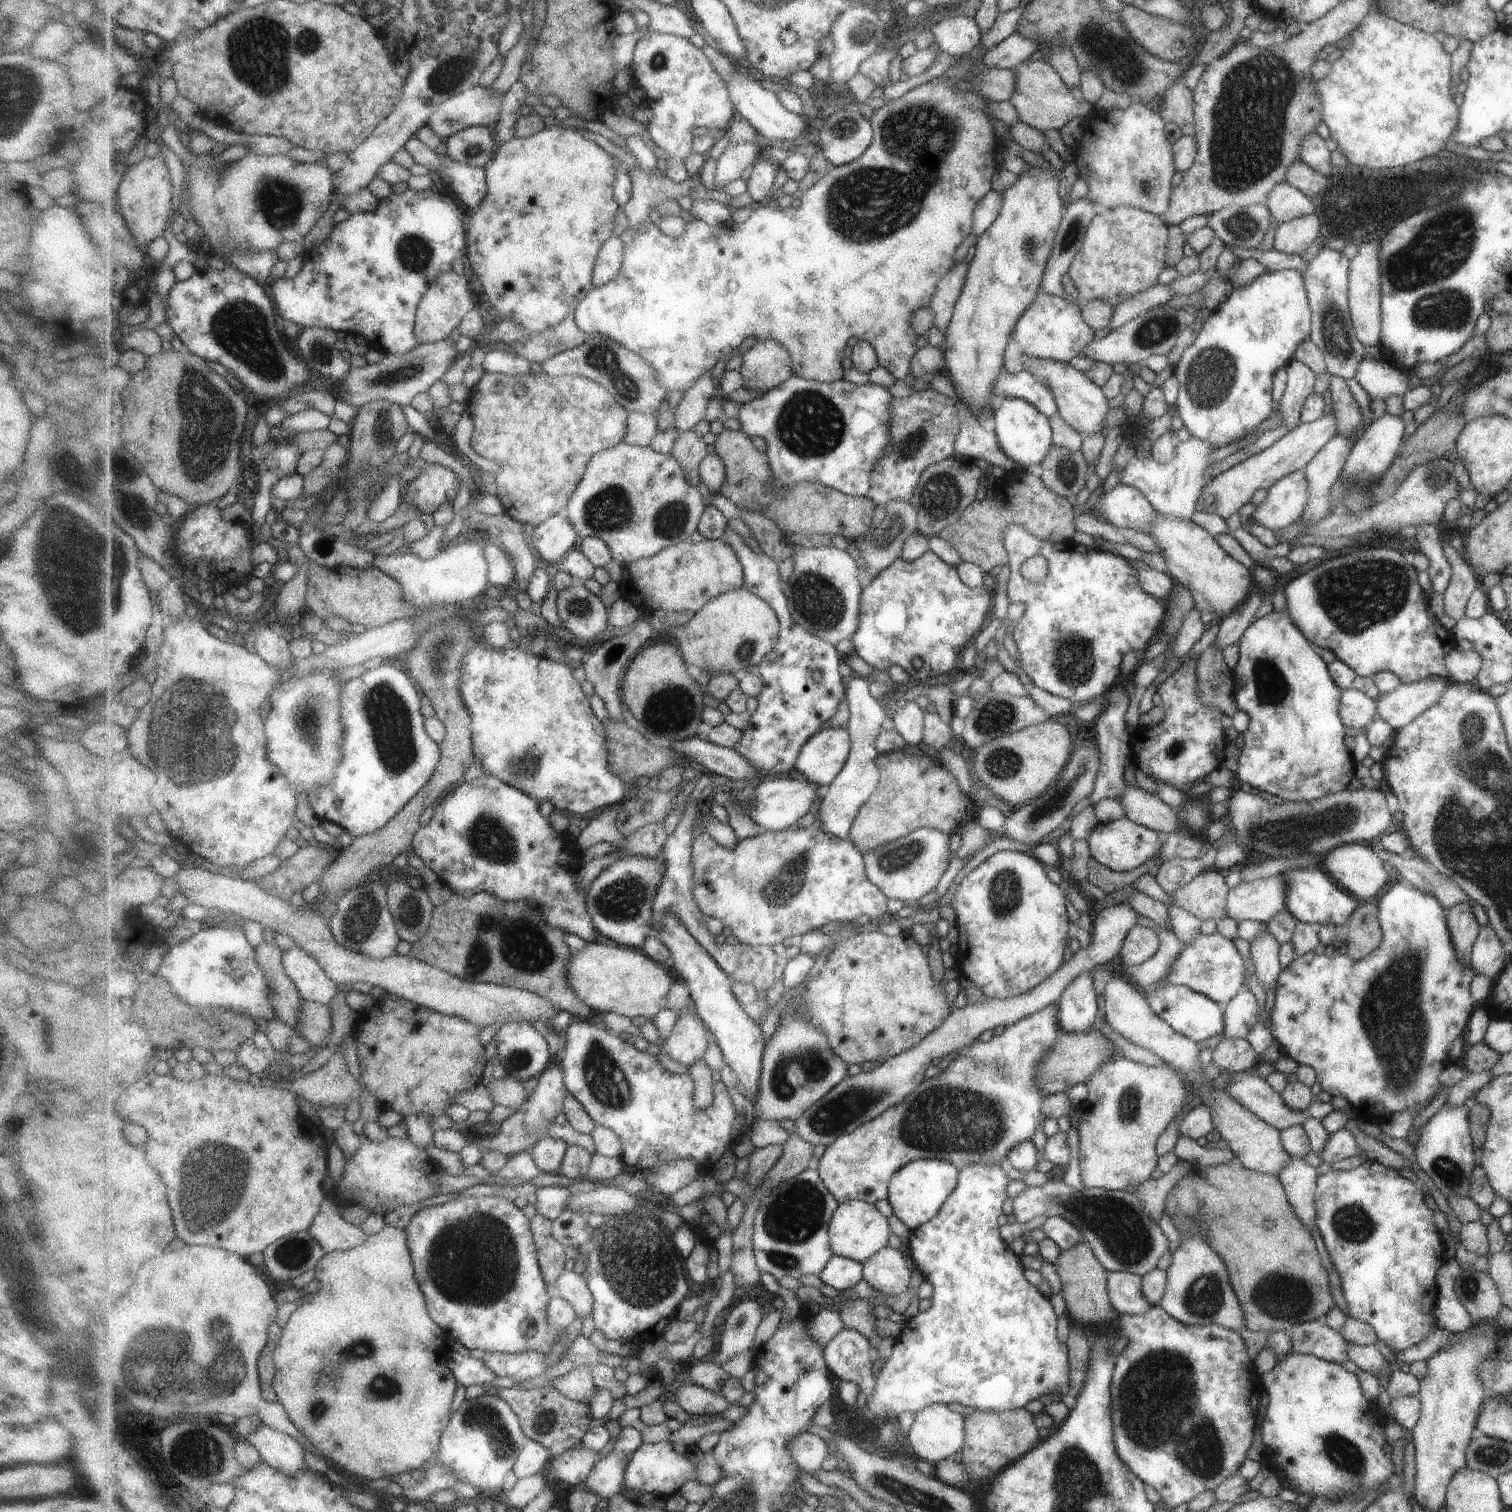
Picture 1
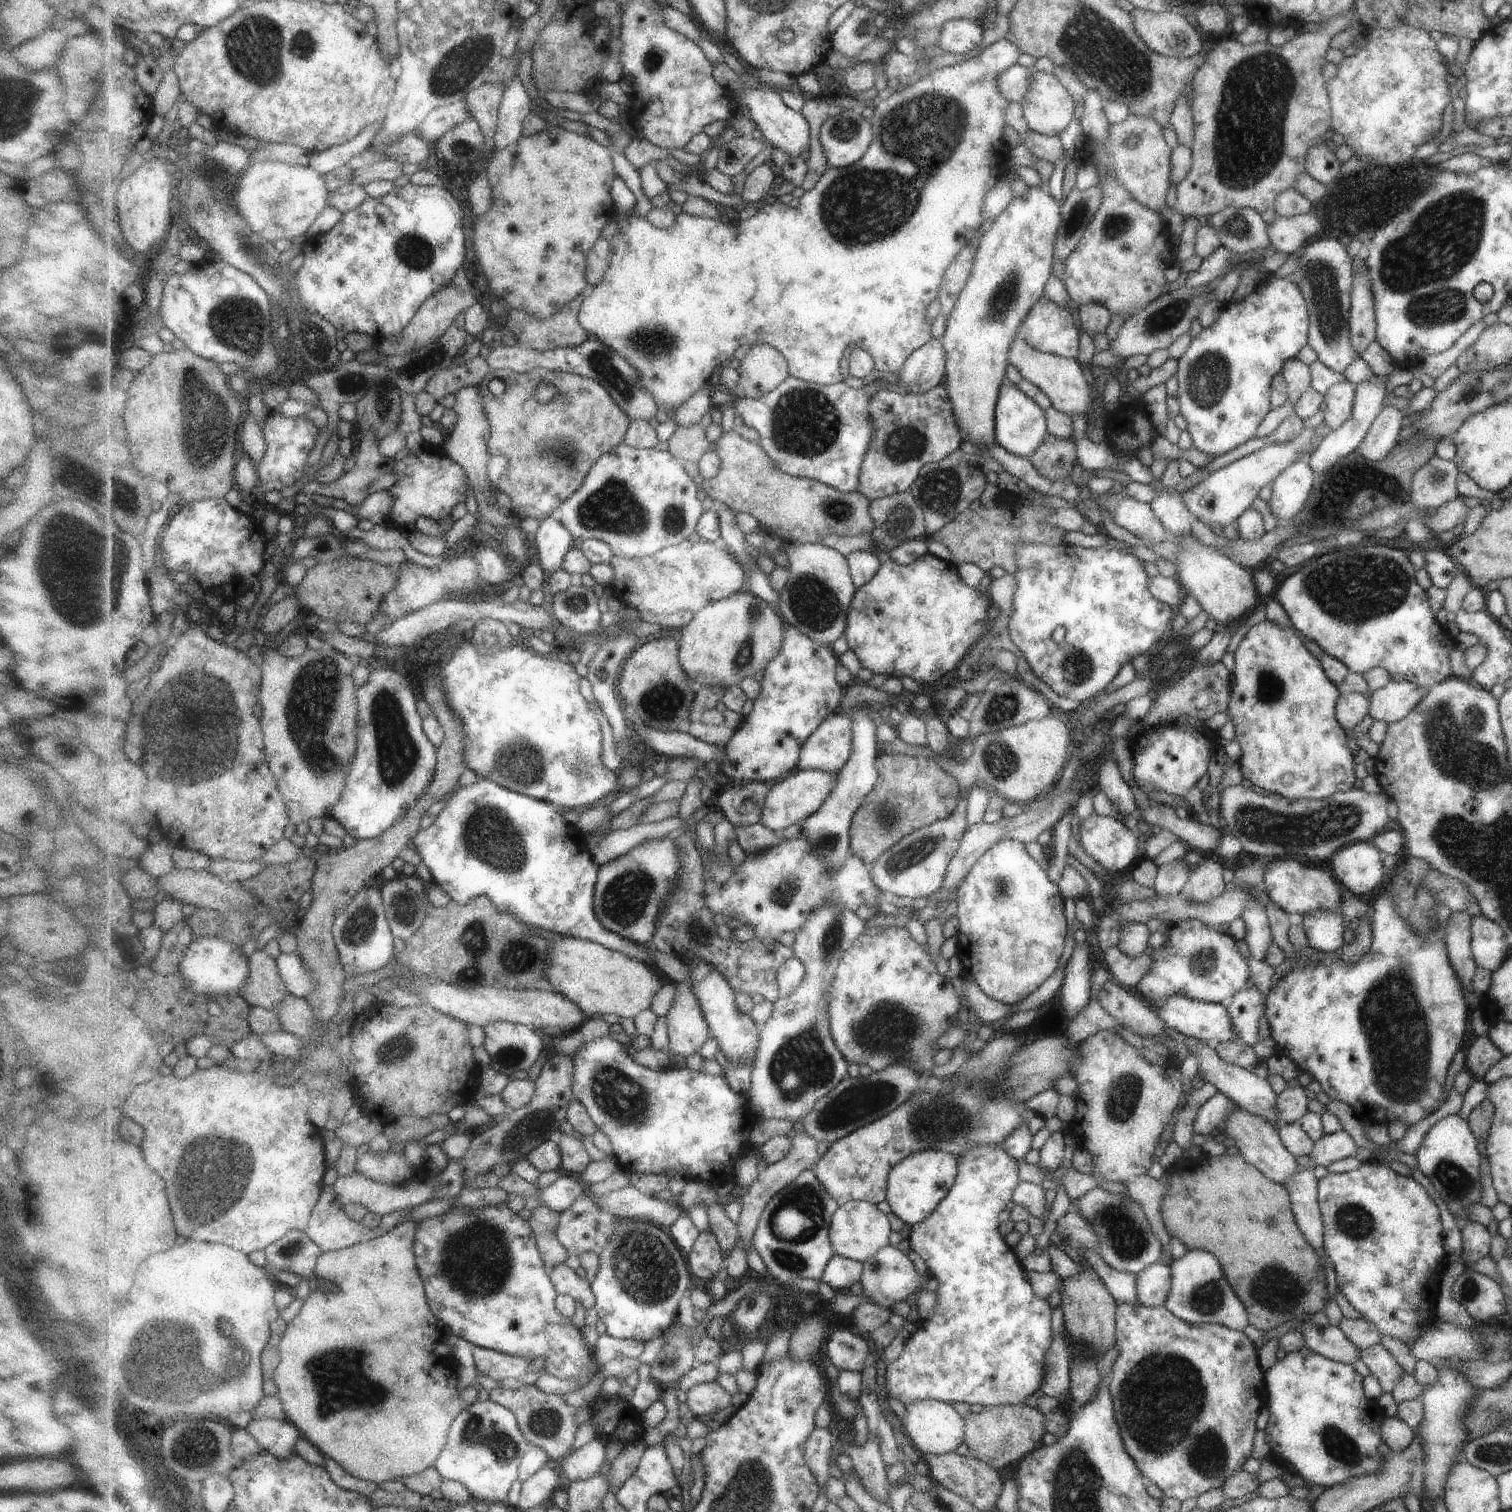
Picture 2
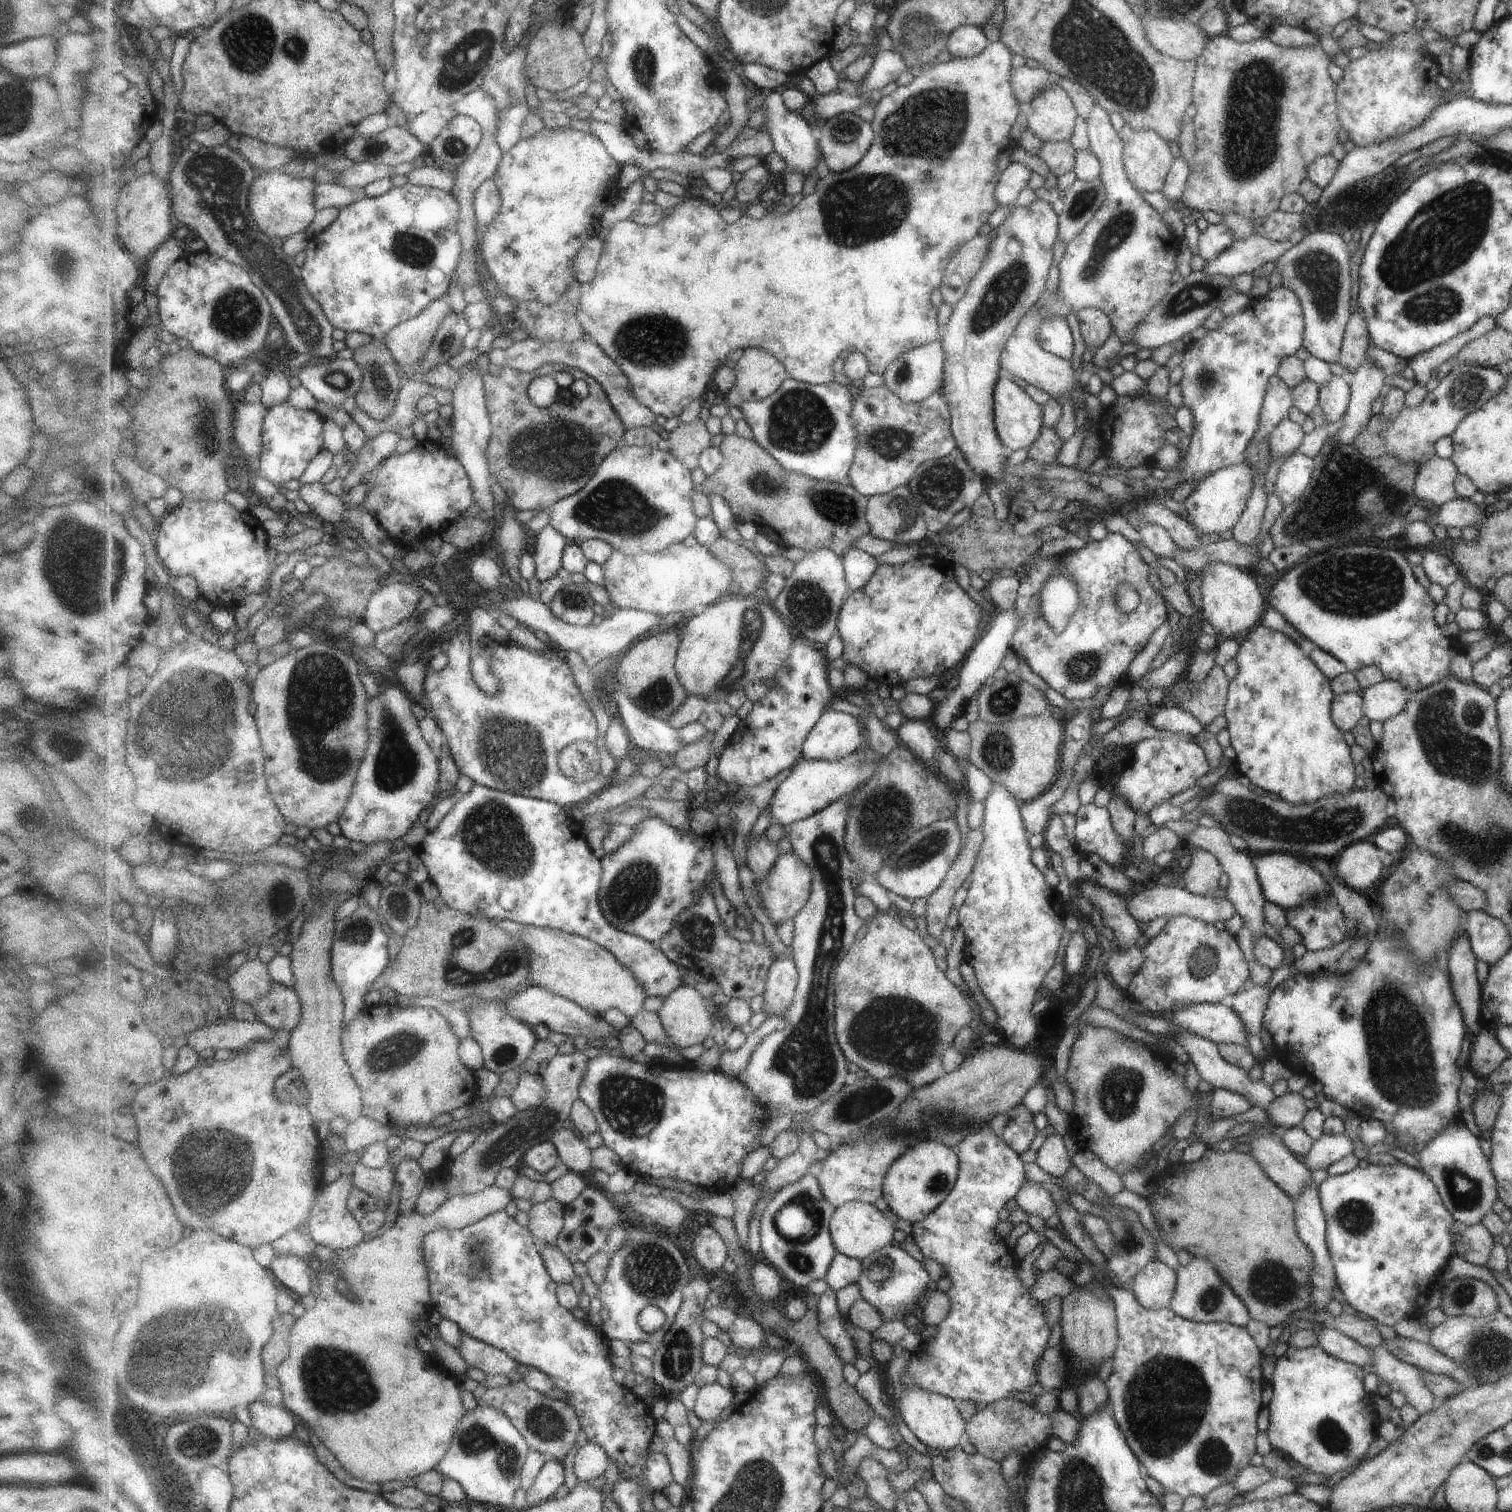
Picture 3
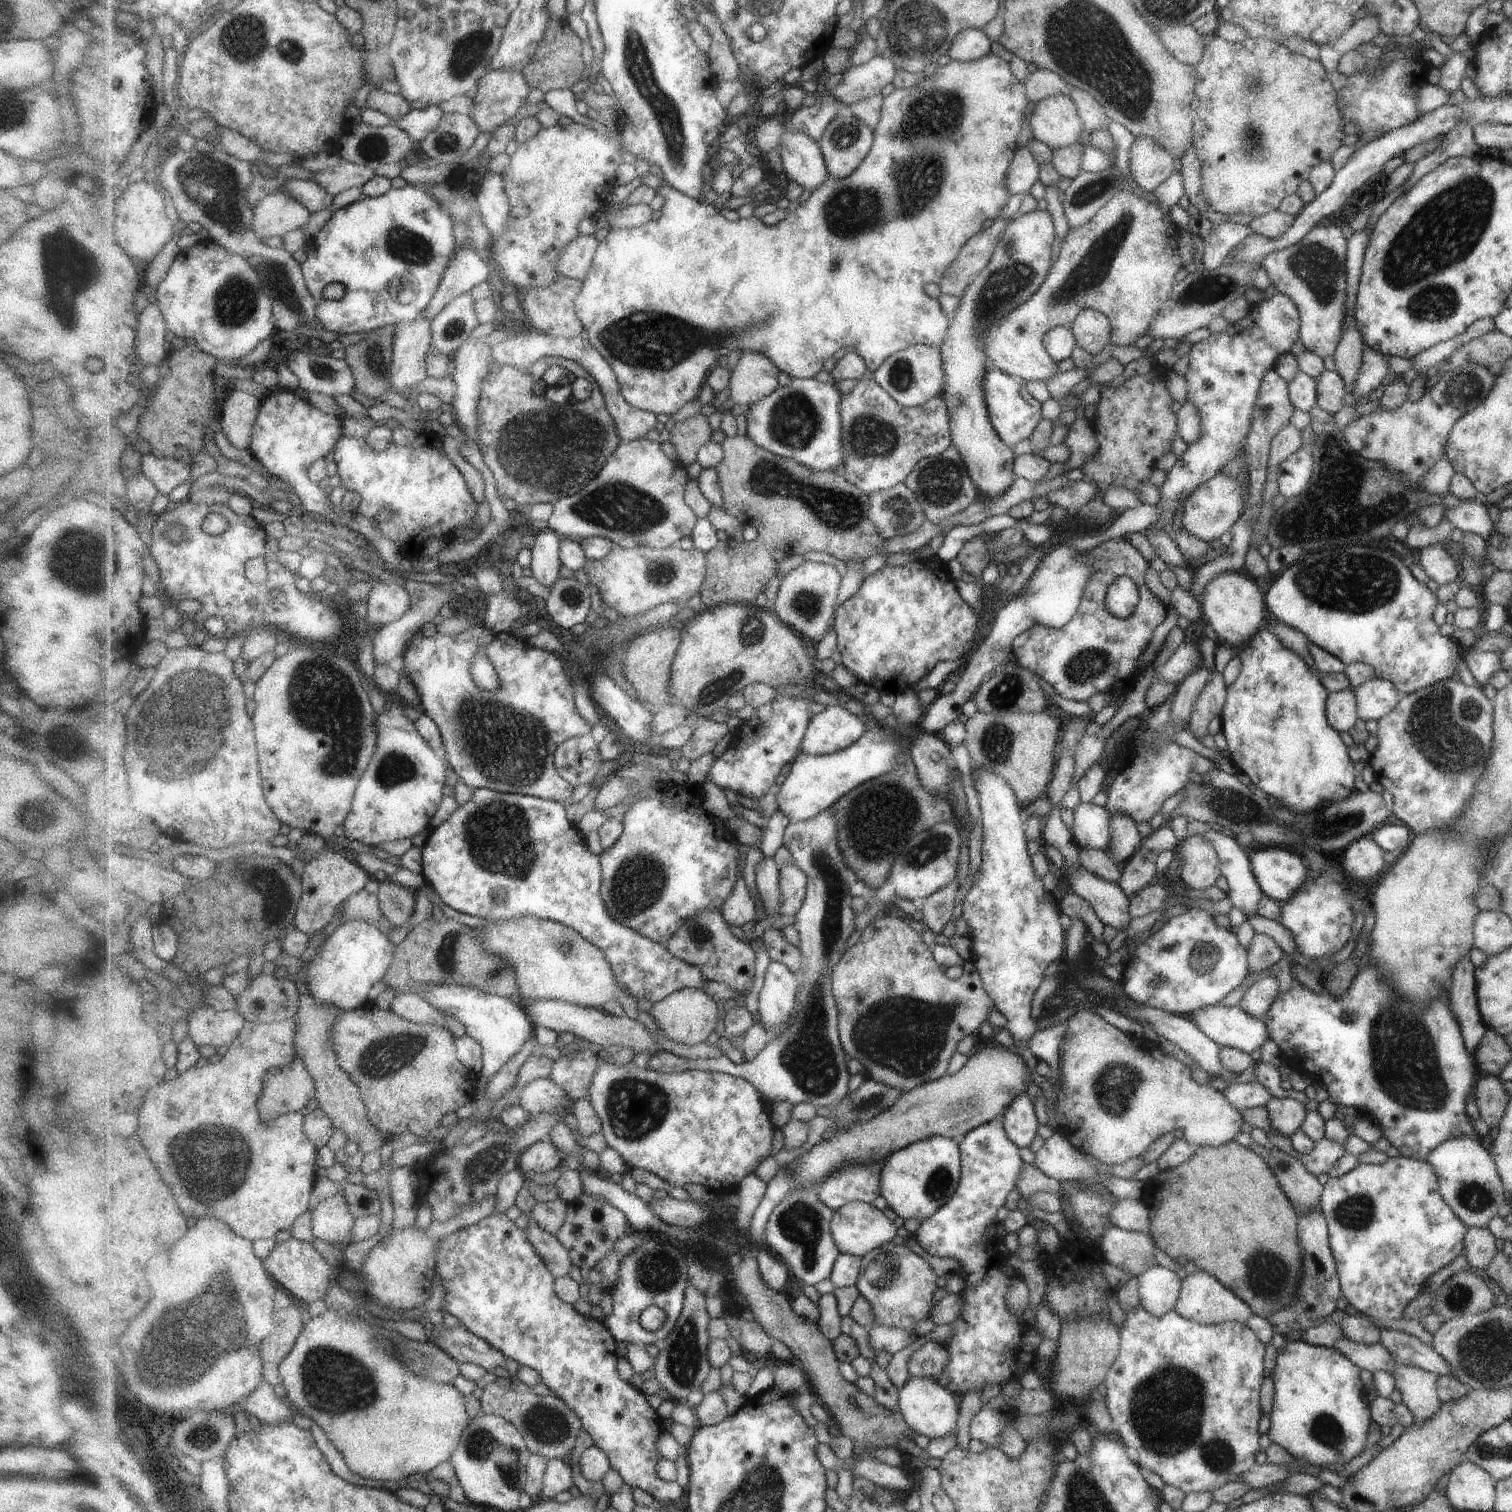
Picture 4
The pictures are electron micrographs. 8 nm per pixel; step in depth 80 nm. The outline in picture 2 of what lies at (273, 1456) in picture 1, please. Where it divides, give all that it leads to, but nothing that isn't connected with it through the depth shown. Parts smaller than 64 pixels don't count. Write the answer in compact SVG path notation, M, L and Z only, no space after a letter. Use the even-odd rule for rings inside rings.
M263 1417L252 1419L245 1428L255 1438L260 1451L286 1459L295 1453L295 1442L302 1436L300 1430L287 1419Z

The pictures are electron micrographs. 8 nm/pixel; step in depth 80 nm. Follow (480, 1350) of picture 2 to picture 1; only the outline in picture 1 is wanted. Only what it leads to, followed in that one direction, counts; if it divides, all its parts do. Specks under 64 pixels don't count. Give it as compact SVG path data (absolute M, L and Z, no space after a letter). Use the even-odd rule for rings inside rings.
M536 1350L522 1353L483 1353L480 1359L496 1376L506 1376L516 1382L543 1378L543 1372L548 1367L545 1353Z

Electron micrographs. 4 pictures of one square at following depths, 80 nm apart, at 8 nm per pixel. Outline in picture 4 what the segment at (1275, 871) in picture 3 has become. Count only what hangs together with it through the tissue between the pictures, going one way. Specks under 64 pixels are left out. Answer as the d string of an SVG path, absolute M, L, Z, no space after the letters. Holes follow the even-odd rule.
M1252 847L1247 849L1247 856L1261 894L1277 902L1307 877L1304 860L1289 848Z

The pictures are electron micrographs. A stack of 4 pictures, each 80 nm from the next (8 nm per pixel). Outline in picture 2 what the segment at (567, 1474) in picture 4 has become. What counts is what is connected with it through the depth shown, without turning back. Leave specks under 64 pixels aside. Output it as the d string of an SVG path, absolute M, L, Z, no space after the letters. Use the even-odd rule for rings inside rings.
M551 1462L522 1484L519 1506L531 1508L542 1503L549 1505L559 1484L561 1484L559 1466Z

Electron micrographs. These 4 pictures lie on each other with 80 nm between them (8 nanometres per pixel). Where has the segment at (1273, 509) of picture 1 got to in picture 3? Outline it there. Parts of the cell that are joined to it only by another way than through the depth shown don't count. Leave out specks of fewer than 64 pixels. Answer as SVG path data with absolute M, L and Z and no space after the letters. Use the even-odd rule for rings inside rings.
M1293 453L1280 464L1273 484L1273 493L1283 506L1290 505L1301 496L1313 467L1312 458Z

